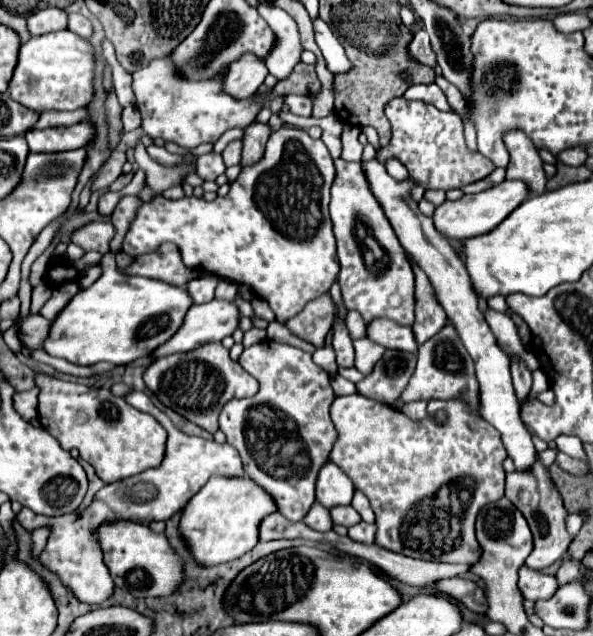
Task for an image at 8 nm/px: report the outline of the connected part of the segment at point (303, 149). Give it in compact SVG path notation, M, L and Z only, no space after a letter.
M281 127L279 131L271 133L269 141L267 141L267 149L265 149L265 157L251 165L251 167L243 167L239 179L235 183L231 183L231 191L227 197L217 197L215 201L203 201L203 199L195 199L195 197L183 197L183 199L177 199L177 201L169 201L165 197L155 197L151 203L145 203L141 205L141 209L137 209L135 213L135 219L131 221L131 227L123 239L123 245L121 245L121 251L125 251L127 255L131 257L137 257L137 255L143 255L143 253L151 253L153 249L157 249L157 245L161 243L175 243L179 249L181 249L181 257L185 261L185 265L189 265L191 269L205 269L207 273L213 273L221 279L227 279L227 281L233 281L233 283L243 283L243 285L251 285L253 291L265 299L269 303L269 307L273 309L275 313L275 319L279 323L287 323L291 317L295 317L297 313L303 311L303 307L317 299L321 293L325 293L325 285L333 285L333 281L337 279L339 275L339 261L337 261L337 253L335 253L335 237L333 237L333 229L331 229L331 219L329 219L329 189L331 189L331 183L335 179L335 165L333 165L333 157L329 153L329 149L325 149L323 141L321 139L311 139L307 135L307 131L303 129L295 129L295 127Z

